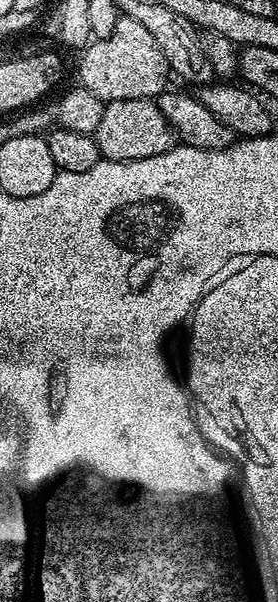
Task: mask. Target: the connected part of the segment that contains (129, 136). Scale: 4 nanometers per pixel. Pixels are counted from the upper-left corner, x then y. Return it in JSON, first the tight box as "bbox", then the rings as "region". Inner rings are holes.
{"bbox":[93,99,177,161],"region":[[[121,99],[104,104],[101,123],[93,134],[99,155],[105,161],[136,161],[161,155],[175,148],[177,138],[169,127],[165,115],[151,99]]]}

